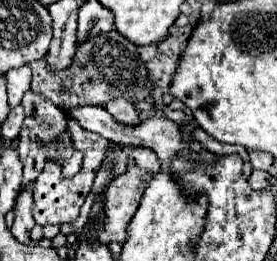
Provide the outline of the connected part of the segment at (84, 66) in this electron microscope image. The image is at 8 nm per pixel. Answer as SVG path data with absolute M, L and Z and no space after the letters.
M111 30L101 36L93 36L93 40L81 42L77 46L71 66L63 68L63 72L51 70L45 58L35 60L33 64L29 64L29 68L33 70L31 90L41 98L51 100L63 112L69 112L77 106L87 106L87 104L103 106L113 98L125 98L133 102L147 82L147 68L137 54L137 46L127 38L123 38L117 30Z

